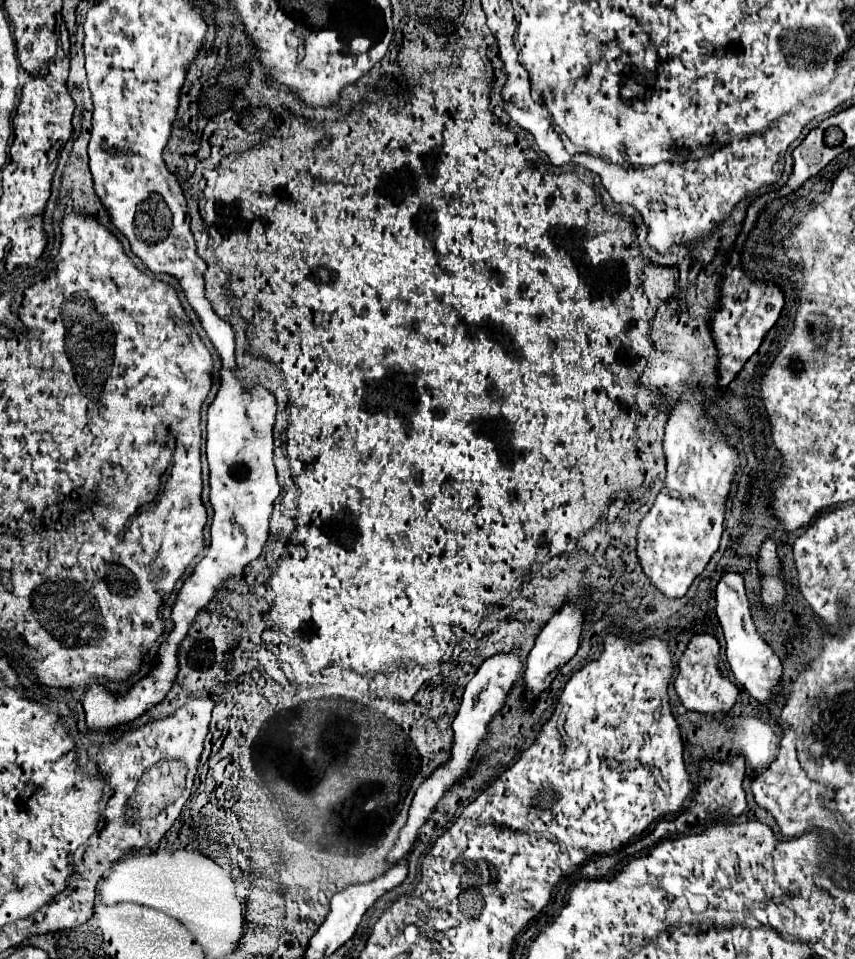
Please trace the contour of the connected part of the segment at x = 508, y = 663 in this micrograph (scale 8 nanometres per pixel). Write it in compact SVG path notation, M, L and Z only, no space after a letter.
M508 652L508 654L496 654L492 658L488 658L480 668L478 672L474 674L474 678L466 684L466 690L464 690L464 696L462 696L462 706L458 710L458 716L454 720L454 746L452 746L452 756L450 760L438 768L430 778L426 778L422 782L422 786L418 788L414 800L412 800L412 806L410 806L410 816L408 816L408 822L406 826L402 828L400 832L400 838L396 842L396 846L390 850L390 856L388 856L388 866L398 862L402 856L406 856L406 852L410 852L414 840L418 838L418 830L422 828L422 824L430 818L434 806L442 800L444 792L458 780L462 780L462 776L468 772L468 768L472 768L470 764L474 764L474 758L476 758L476 750L478 750L478 744L480 740L486 736L486 726L488 722L492 720L492 716L502 708L504 700L506 700L506 694L510 692L512 688L512 682L522 676L524 672L524 666L520 664L518 660L518 654L514 652Z

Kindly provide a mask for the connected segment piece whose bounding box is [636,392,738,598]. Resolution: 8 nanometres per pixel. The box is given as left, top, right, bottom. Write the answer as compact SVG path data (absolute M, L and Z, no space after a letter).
M690 392L670 414L664 436L666 482L636 534L636 554L644 576L666 598L684 596L718 550L724 530L724 504L738 466L736 450L728 446L720 428L706 418L700 400L698 392Z

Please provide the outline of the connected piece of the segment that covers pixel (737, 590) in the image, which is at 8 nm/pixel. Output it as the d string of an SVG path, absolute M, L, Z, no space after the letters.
M726 572L716 588L716 614L724 630L726 640L726 658L732 668L736 680L744 686L744 690L754 696L758 702L766 704L770 694L780 694L780 678L782 678L782 662L772 652L768 642L758 634L752 616L750 604L744 592L744 578L738 572Z

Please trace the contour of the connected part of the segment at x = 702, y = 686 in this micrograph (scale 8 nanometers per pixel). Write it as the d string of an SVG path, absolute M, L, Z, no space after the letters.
M702 632L690 638L688 648L678 660L678 676L674 680L674 688L682 704L694 712L716 714L716 712L728 712L734 706L738 698L738 688L728 678L728 670L720 658L720 644L714 638L714 634Z

